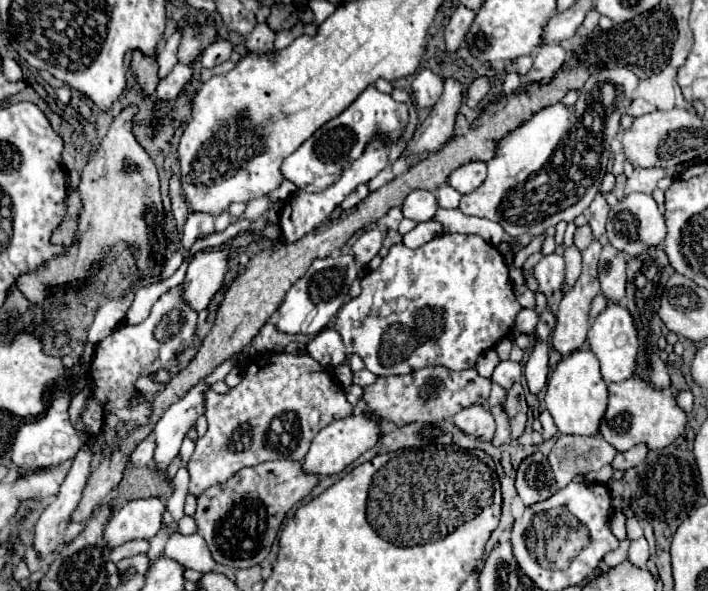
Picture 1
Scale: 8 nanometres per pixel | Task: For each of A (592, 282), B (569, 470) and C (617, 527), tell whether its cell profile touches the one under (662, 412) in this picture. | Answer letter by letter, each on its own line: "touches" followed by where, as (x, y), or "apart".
A: apart
B: touches (608, 442)
C: apart

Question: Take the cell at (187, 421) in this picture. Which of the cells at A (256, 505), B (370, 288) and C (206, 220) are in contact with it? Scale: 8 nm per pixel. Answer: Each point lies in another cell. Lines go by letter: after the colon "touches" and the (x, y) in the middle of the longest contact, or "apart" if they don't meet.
A: apart
B: apart
C: apart

